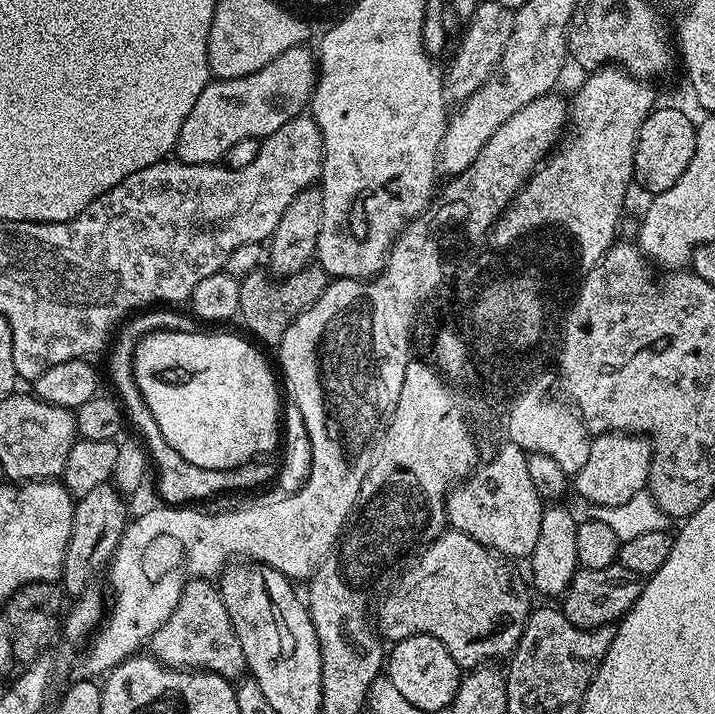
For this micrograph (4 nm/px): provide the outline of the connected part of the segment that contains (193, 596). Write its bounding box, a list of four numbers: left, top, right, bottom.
[150,579,246,682]

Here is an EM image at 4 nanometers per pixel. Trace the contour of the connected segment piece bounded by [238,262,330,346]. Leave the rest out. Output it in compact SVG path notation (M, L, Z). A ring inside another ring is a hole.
M313 262L307 268L298 270L292 276L273 278L267 271L257 270L240 280L239 319L257 336L257 341L265 340L272 346L279 345L282 334L296 321L329 286L330 277L319 263ZM276 279L276 280L271 280ZM260 339L260 340L259 340Z

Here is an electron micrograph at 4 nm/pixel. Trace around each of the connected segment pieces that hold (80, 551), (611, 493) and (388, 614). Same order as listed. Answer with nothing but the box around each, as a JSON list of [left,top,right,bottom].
[[62,483,130,593],[574,432,652,506],[375,532,530,670]]

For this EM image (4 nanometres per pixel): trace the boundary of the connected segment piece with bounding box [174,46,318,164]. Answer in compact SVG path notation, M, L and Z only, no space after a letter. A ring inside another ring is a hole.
M291 48L254 74L208 83L182 124L175 159L183 164L216 164L223 161L234 142L242 142L242 138L260 140L301 115L309 107L318 79L318 60L310 49Z

